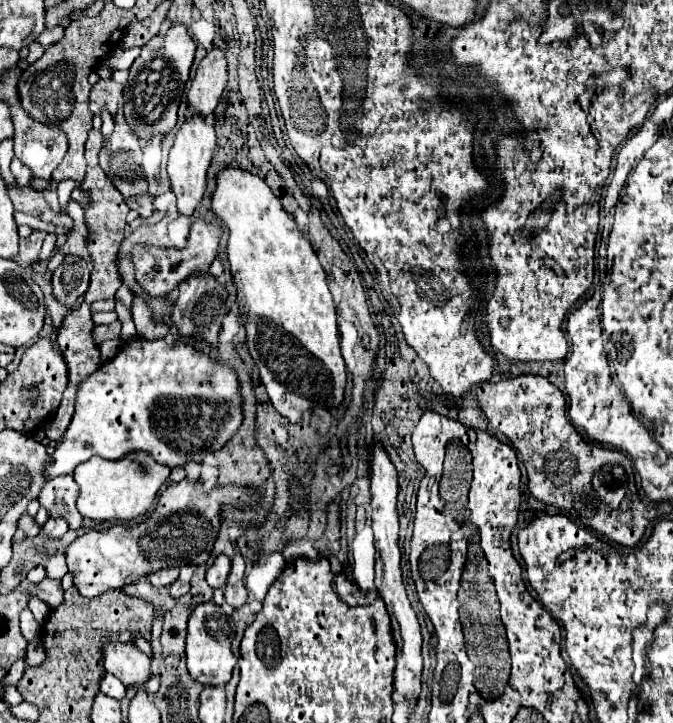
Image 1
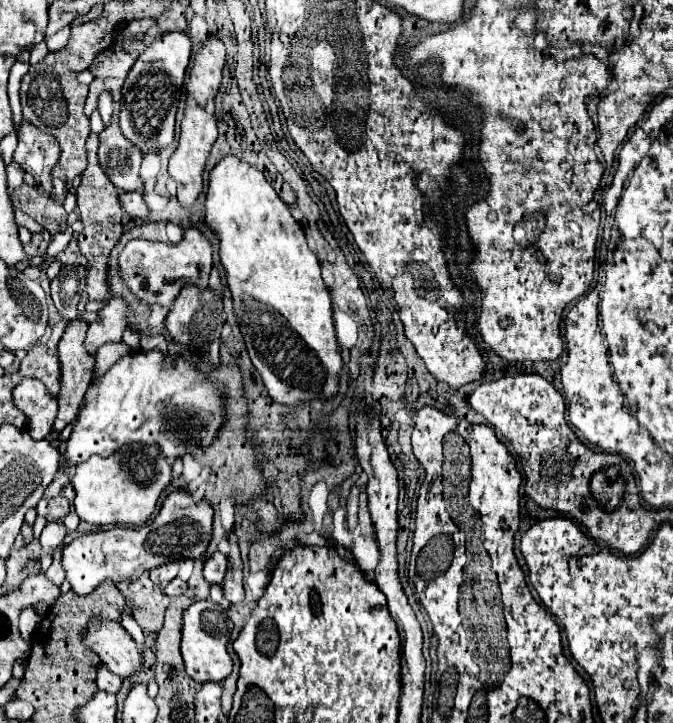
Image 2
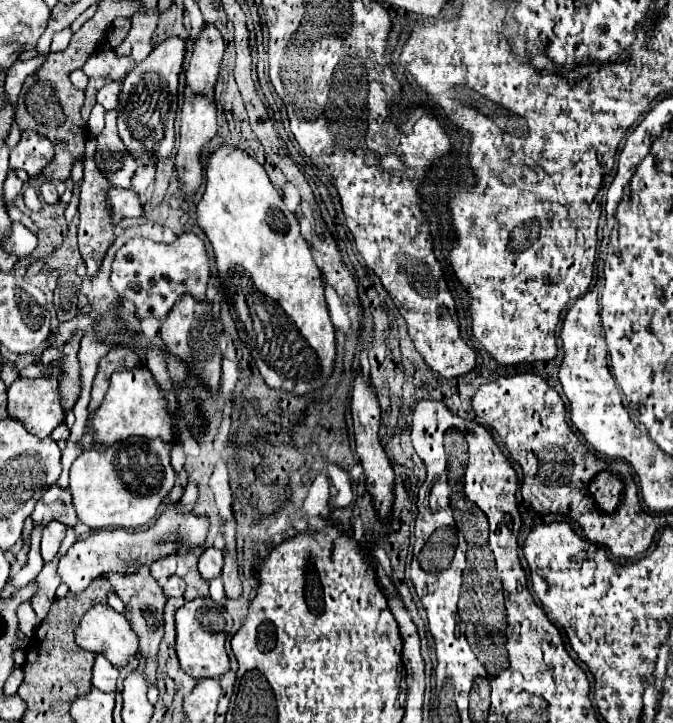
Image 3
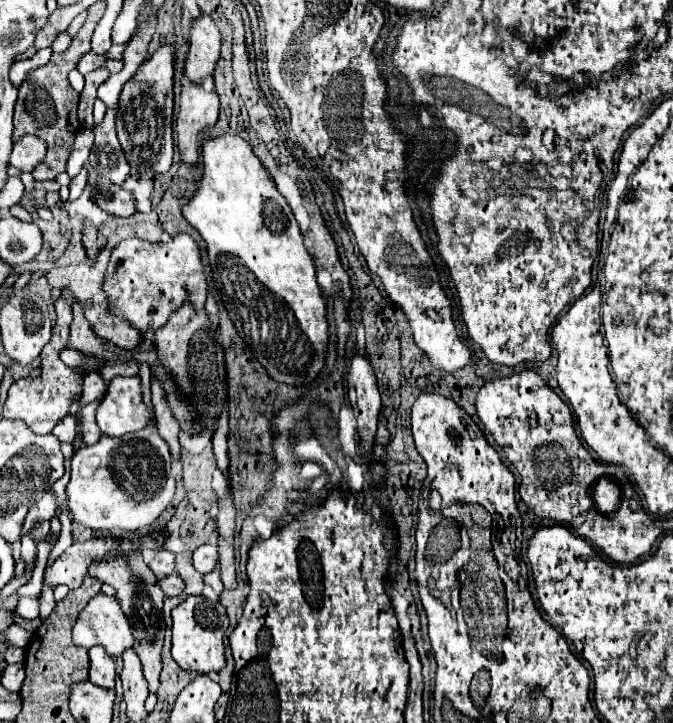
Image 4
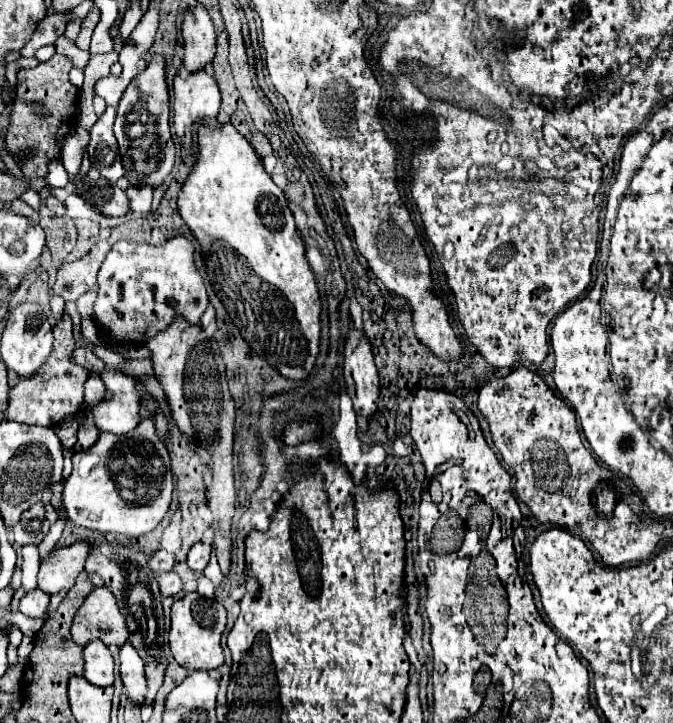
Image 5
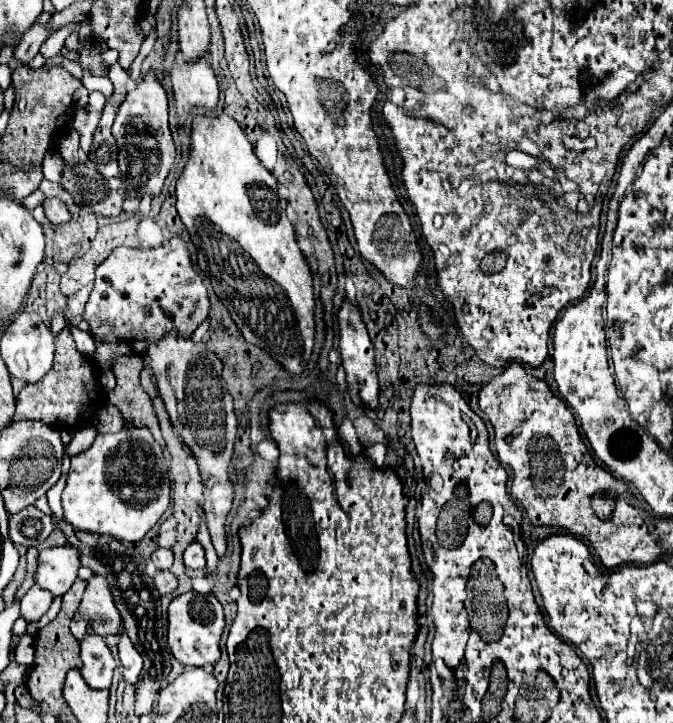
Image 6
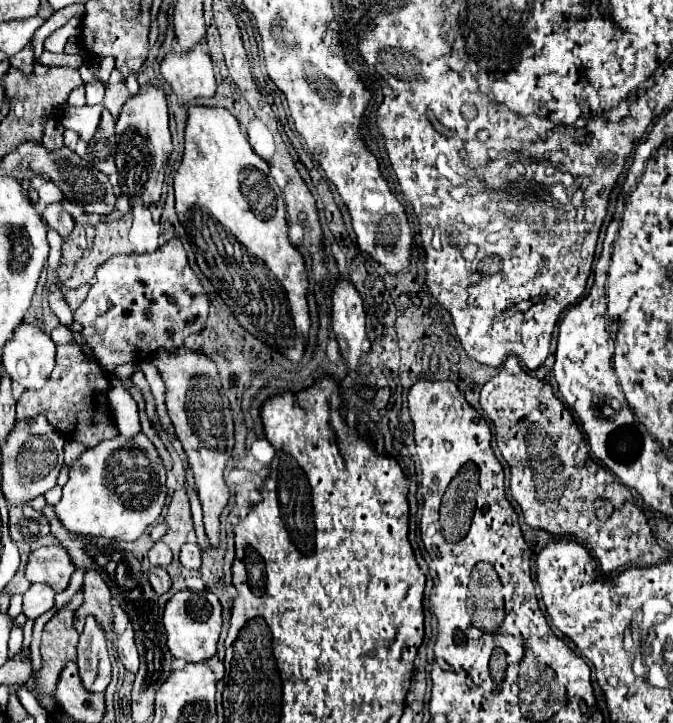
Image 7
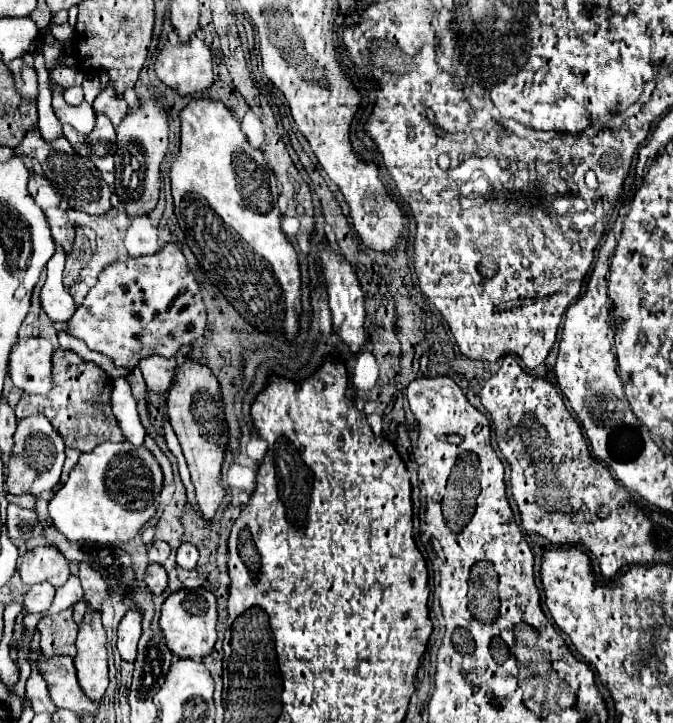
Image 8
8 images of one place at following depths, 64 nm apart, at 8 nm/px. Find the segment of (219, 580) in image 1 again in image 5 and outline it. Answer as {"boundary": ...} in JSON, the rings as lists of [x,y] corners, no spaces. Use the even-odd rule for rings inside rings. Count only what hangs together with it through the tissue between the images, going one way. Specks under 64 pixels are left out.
{"boundary":[[[198,542],[192,546],[192,550],[188,552],[188,566],[196,572],[202,572],[208,562],[210,562],[210,554],[212,554],[212,546],[210,544],[204,544],[204,542]]]}

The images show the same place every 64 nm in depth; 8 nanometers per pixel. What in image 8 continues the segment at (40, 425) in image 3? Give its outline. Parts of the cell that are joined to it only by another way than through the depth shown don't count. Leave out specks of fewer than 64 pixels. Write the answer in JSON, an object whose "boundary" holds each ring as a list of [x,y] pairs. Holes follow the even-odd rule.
{"boundary":[[[58,348],[54,352],[54,368],[52,368],[52,388],[46,396],[22,394],[16,416],[28,418],[32,414],[44,414],[50,424],[64,438],[66,446],[78,448],[80,452],[92,452],[100,442],[124,442],[124,434],[112,414],[110,406],[112,382],[110,376],[96,364],[84,362],[76,352]]]}

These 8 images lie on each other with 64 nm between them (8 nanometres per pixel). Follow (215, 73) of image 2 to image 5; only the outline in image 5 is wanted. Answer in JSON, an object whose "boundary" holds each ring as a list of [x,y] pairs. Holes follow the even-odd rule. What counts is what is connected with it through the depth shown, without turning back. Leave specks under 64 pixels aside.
{"boundary":[[[196,4],[184,14],[182,22],[184,36],[184,68],[190,74],[196,74],[206,68],[216,56],[216,30],[208,12]]]}

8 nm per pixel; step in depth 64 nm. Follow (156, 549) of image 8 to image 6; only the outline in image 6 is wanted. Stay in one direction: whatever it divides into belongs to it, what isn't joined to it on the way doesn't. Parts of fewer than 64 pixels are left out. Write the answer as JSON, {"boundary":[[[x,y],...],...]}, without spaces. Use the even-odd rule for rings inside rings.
{"boundary":[[[158,548],[154,554],[152,554],[152,564],[156,566],[156,570],[168,570],[172,566],[172,550],[166,550],[166,548]]]}

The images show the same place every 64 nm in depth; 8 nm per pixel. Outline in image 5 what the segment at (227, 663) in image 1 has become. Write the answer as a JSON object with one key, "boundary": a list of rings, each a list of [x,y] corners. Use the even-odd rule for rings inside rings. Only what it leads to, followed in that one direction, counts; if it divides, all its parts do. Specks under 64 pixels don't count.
{"boundary":[[[196,592],[186,594],[182,600],[172,604],[172,626],[170,626],[170,650],[174,660],[192,670],[214,670],[224,664],[220,646],[222,632],[226,628],[226,610],[216,600],[208,600]]]}

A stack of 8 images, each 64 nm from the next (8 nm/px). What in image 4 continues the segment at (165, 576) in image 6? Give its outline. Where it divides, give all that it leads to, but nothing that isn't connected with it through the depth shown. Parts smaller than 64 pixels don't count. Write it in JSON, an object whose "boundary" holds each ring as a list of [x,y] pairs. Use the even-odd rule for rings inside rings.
{"boundary":[[[170,574],[164,580],[160,580],[160,588],[166,596],[180,596],[184,592],[184,580],[178,574]]]}

